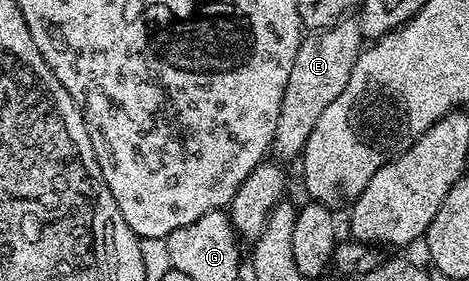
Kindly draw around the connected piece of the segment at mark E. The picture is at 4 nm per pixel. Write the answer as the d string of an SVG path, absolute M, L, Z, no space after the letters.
M353 19L302 36L299 51L295 51L291 76L287 78L287 87L283 91L279 123L273 136L271 153L278 162L286 163L304 154L307 139L311 139L311 131L315 131L315 123L319 123L323 111L327 111L327 106L335 103L343 87L347 87L347 79L351 79L351 71L362 48L361 27Z

